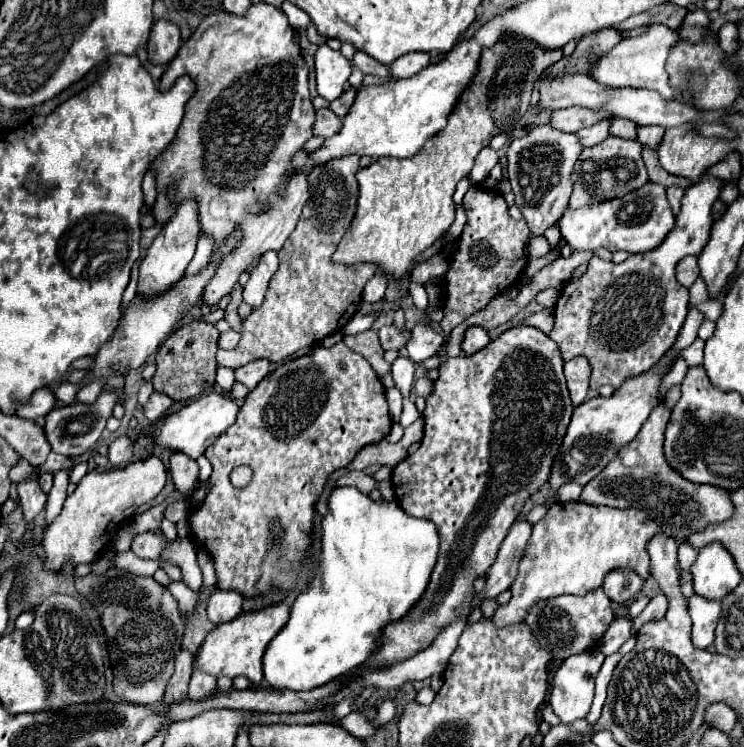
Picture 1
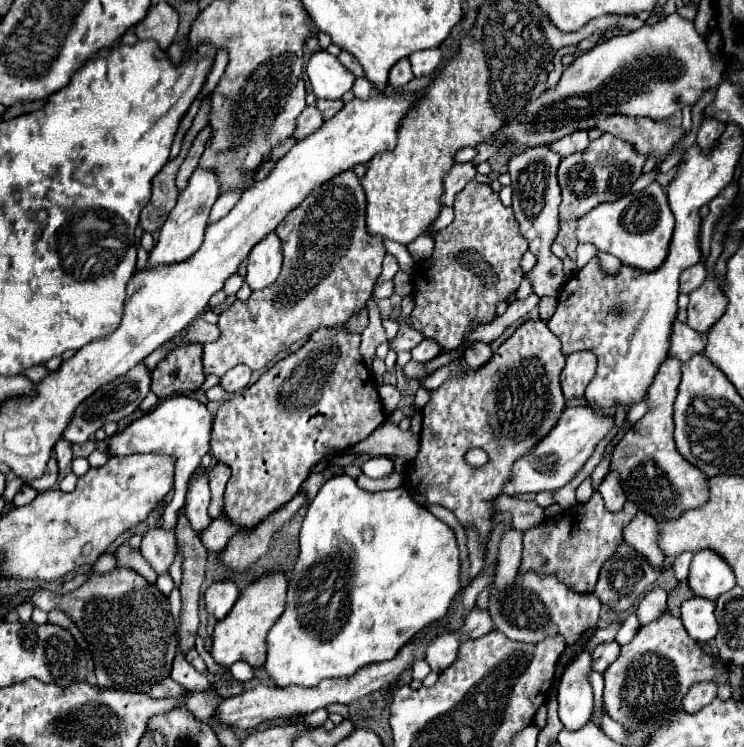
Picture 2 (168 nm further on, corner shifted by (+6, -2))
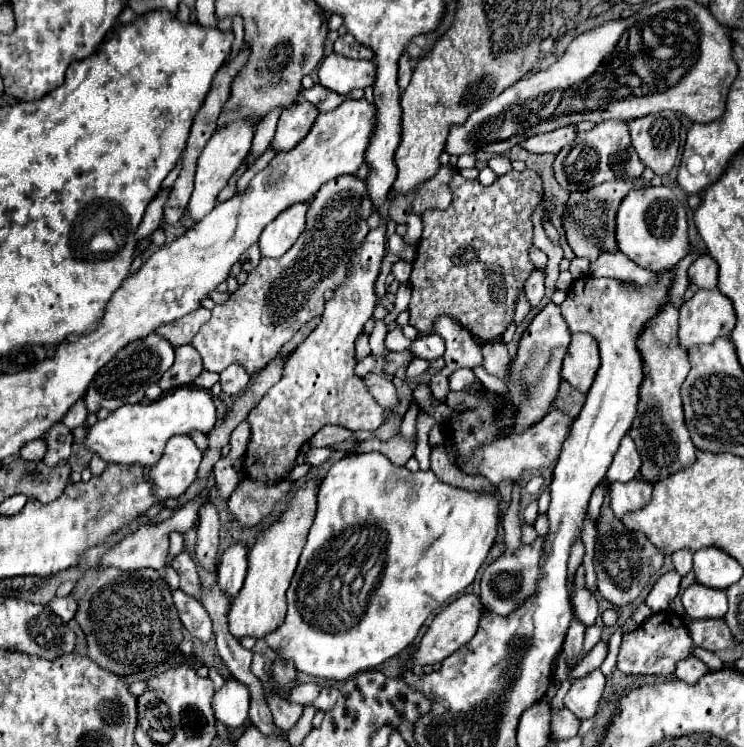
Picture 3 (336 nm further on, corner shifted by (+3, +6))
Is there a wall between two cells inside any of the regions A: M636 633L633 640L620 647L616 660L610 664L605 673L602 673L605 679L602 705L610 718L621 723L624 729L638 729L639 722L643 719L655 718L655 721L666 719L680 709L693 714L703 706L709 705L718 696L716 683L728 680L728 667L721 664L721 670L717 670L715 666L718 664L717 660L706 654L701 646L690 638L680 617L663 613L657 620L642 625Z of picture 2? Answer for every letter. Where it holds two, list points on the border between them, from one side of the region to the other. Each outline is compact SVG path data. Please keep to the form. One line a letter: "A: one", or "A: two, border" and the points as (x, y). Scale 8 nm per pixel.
A: two, border (715, 683), (706, 680), (697, 681), (682, 697), (682, 708)

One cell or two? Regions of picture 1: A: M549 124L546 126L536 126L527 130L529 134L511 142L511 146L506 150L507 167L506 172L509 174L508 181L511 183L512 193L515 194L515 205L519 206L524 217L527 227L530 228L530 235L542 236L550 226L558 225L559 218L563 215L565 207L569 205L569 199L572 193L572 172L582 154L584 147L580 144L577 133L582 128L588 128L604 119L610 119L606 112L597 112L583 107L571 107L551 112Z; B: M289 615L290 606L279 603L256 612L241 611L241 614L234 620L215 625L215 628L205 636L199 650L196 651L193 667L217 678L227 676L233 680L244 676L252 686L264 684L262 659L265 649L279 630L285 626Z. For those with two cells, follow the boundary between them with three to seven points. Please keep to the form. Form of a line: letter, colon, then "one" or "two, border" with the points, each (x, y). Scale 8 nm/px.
A: two, border (548, 125), (557, 130), (576, 133)
B: one

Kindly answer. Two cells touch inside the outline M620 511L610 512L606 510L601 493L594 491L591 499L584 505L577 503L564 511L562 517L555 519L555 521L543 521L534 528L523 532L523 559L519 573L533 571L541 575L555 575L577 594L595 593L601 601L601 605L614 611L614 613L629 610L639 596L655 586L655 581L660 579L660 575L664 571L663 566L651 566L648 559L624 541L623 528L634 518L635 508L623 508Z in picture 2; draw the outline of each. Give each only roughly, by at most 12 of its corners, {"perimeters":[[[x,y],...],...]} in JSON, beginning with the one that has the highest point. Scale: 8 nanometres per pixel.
{"perimeters":[[[594,491],[523,532],[519,573],[594,593],[635,508]],[[624,541],[601,566],[594,593],[625,612],[663,566]]]}

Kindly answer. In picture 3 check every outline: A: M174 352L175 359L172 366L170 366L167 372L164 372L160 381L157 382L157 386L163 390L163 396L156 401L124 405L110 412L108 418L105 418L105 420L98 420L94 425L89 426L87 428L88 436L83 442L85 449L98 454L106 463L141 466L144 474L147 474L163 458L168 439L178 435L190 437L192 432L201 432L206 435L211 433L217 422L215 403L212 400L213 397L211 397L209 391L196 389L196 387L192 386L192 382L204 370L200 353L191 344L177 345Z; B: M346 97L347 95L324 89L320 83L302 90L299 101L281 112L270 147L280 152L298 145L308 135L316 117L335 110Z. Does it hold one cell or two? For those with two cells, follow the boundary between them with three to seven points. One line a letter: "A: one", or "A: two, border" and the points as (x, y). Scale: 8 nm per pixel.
A: two, border (191, 385), (183, 385), (163, 393)
B: two, border (300, 98), (309, 101), (321, 112)

